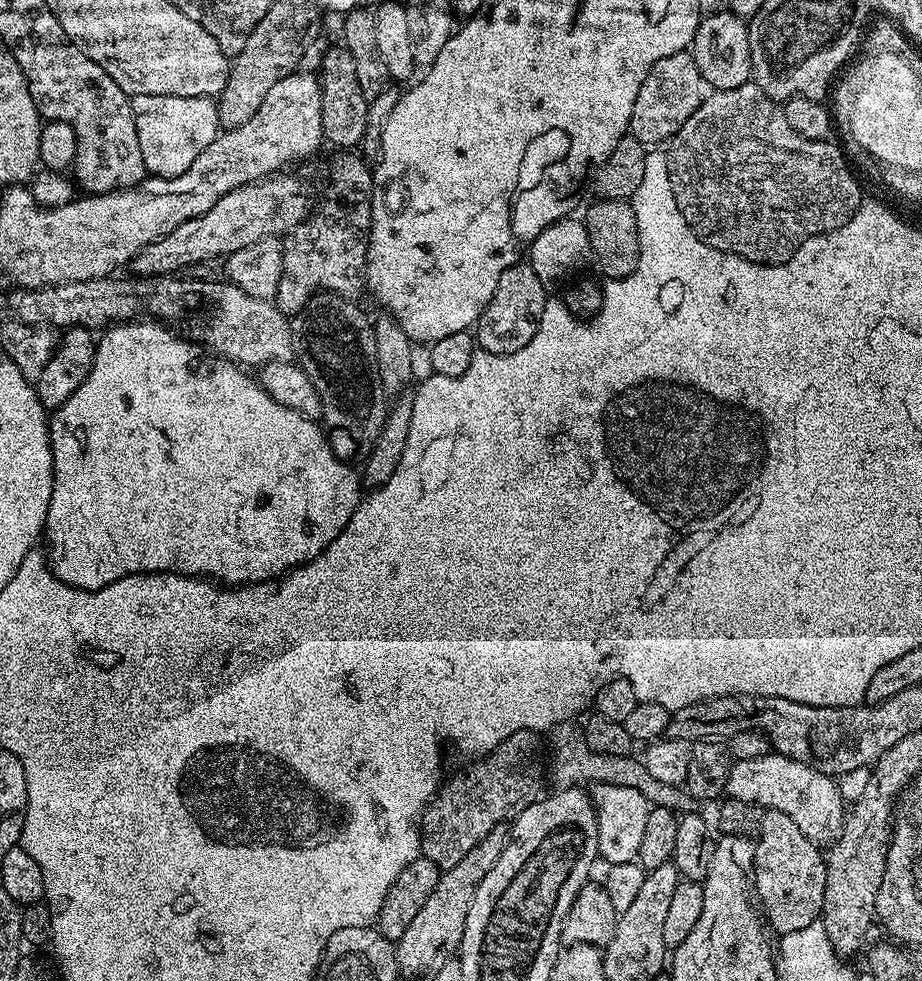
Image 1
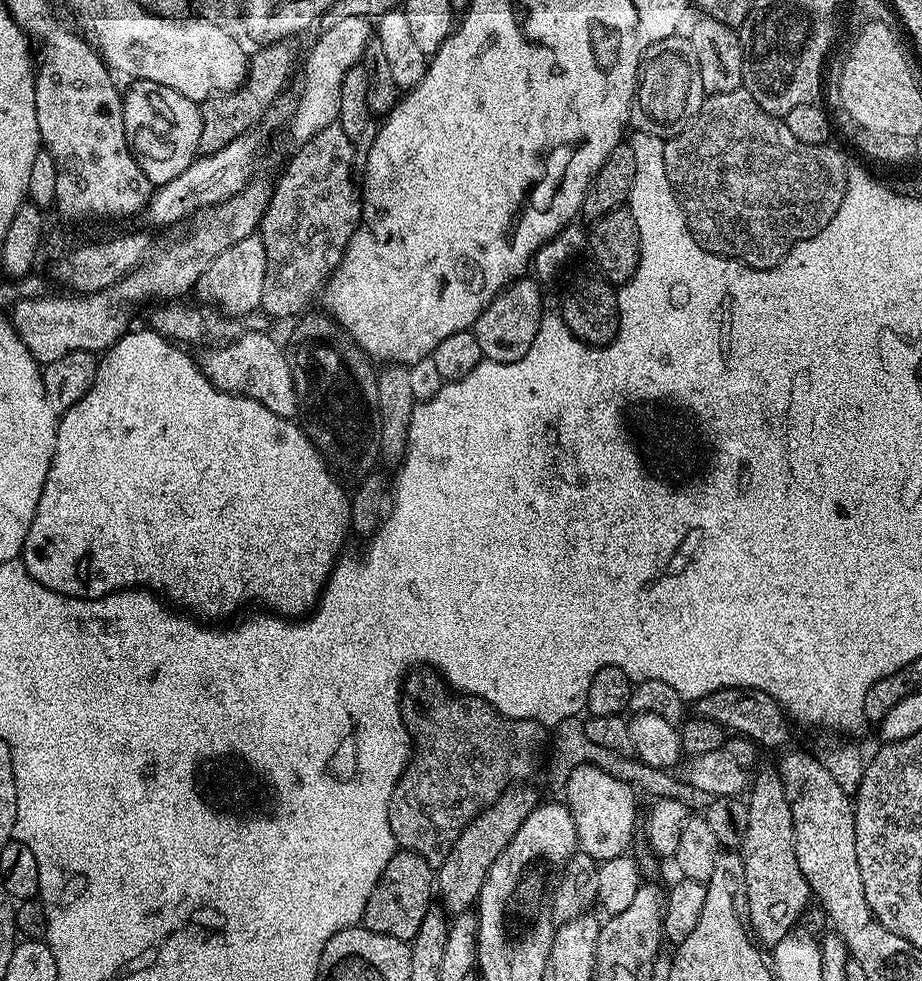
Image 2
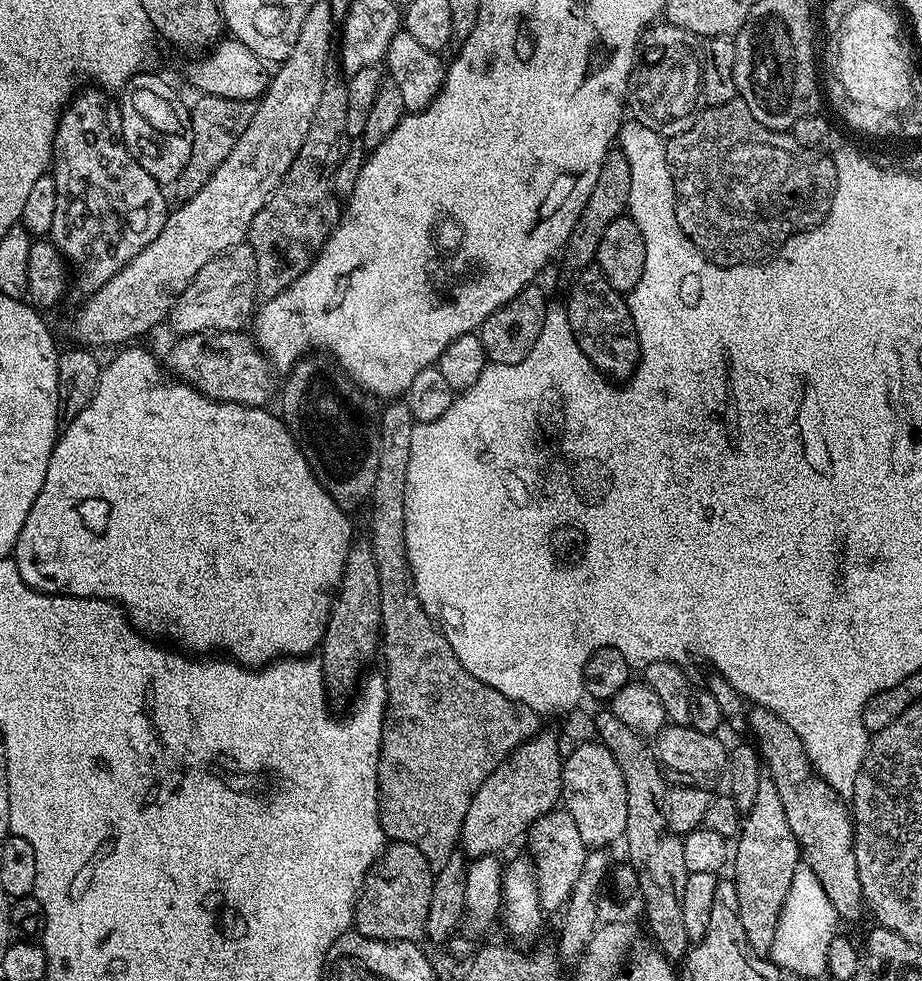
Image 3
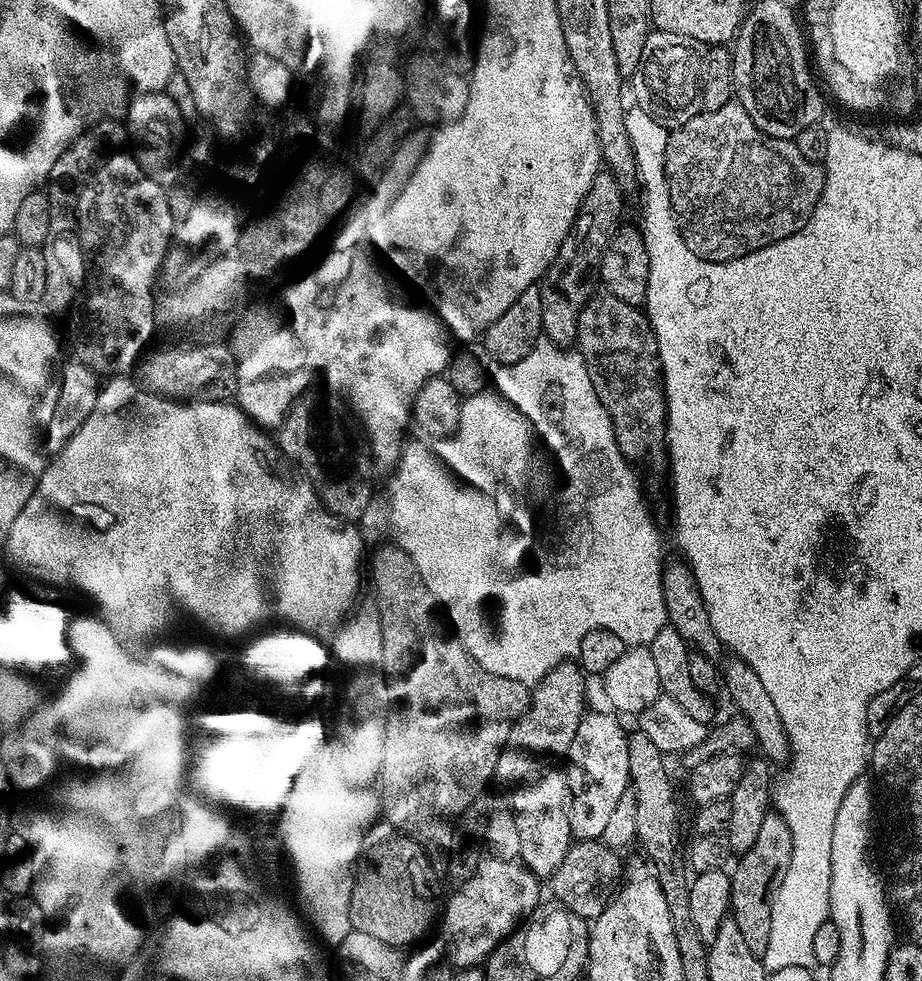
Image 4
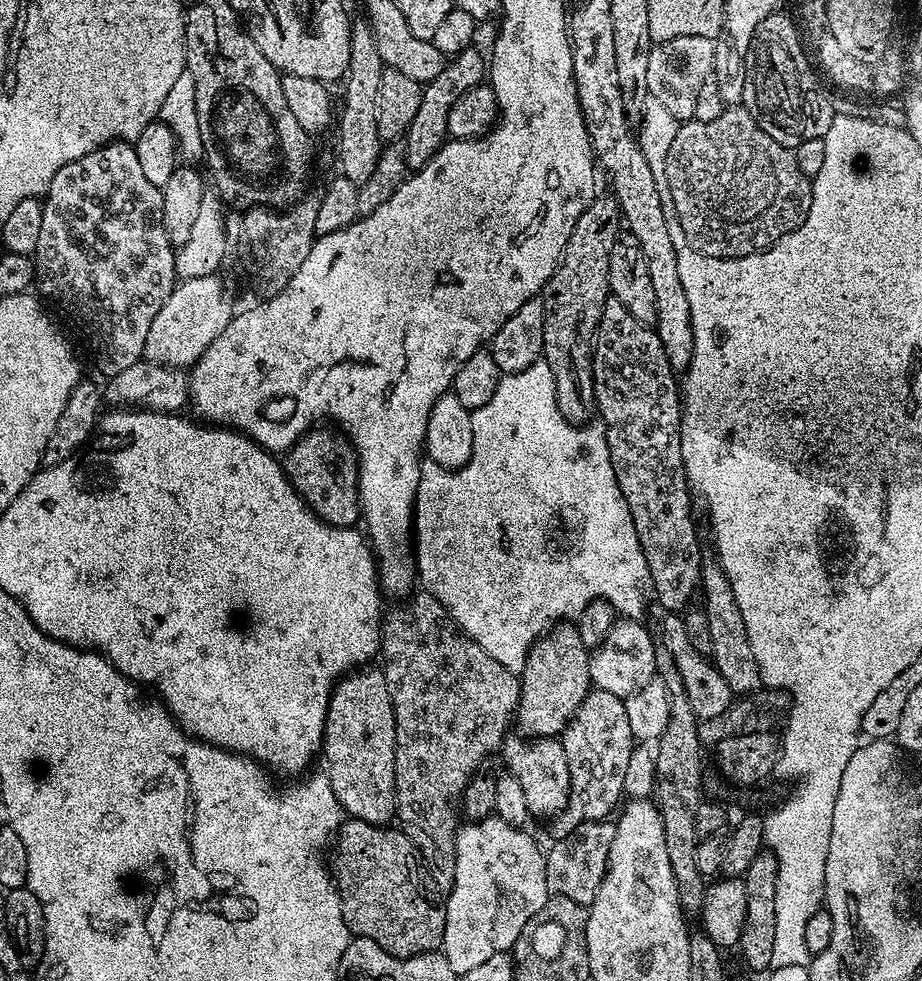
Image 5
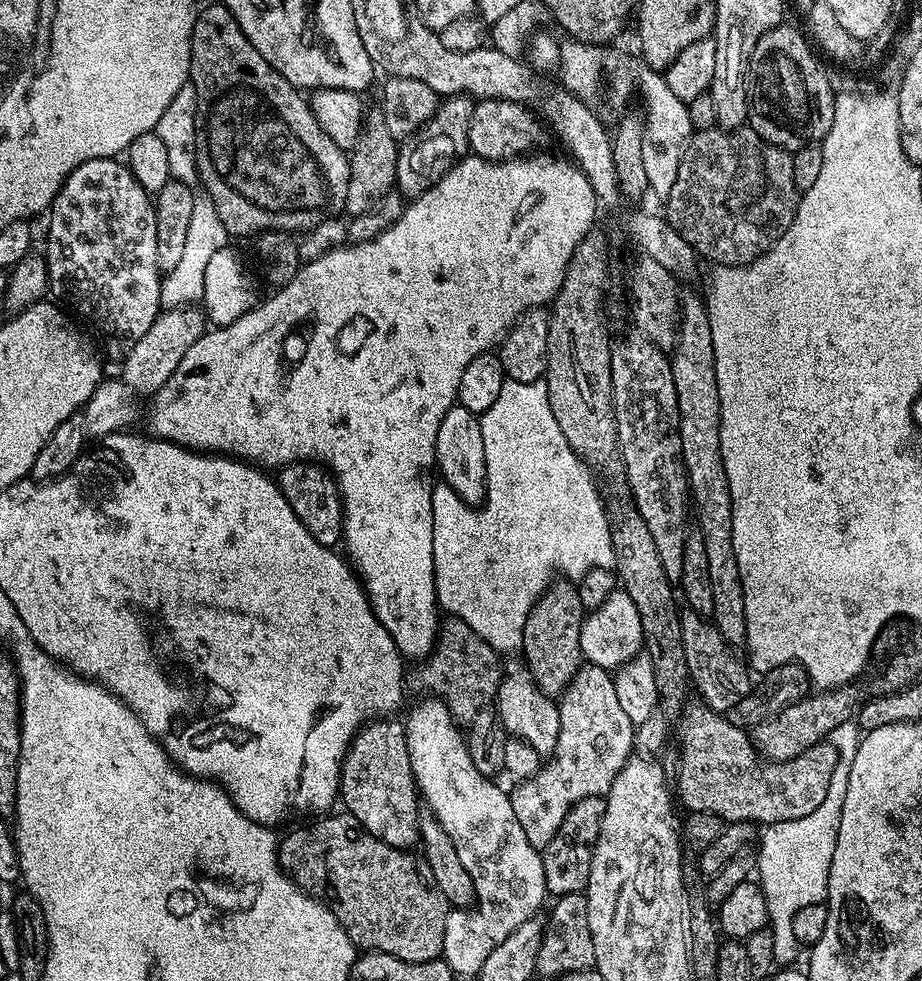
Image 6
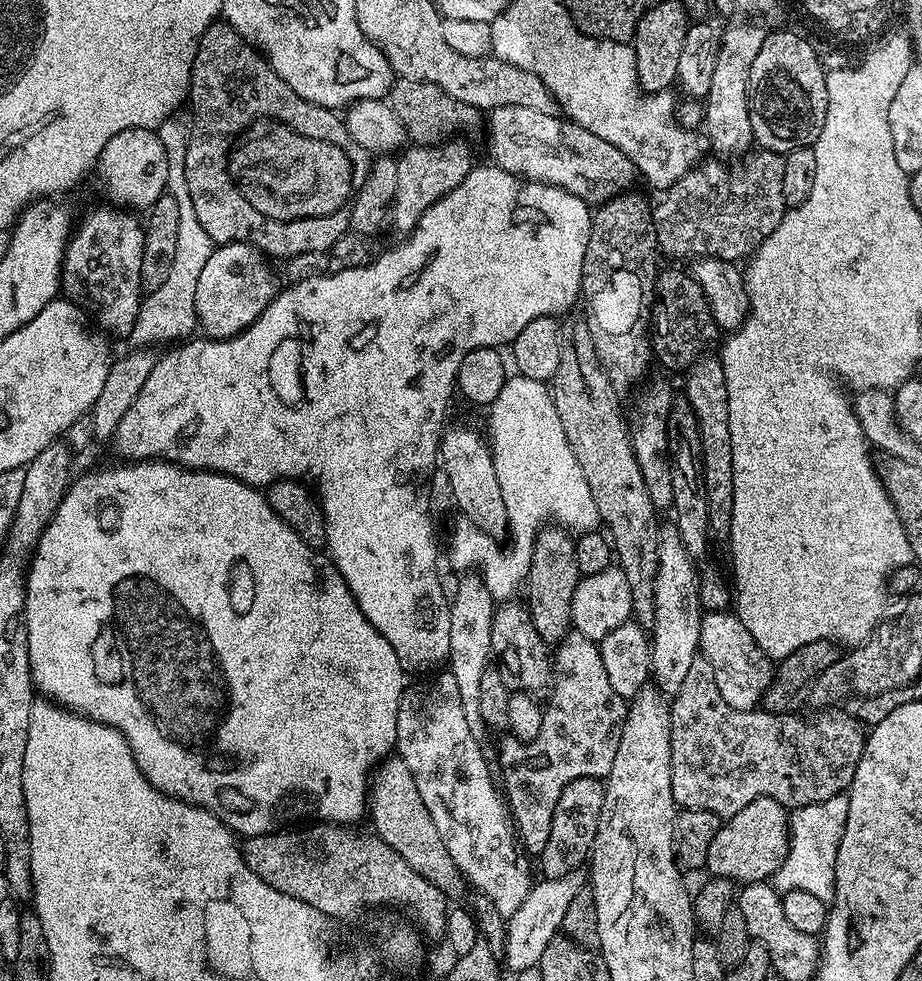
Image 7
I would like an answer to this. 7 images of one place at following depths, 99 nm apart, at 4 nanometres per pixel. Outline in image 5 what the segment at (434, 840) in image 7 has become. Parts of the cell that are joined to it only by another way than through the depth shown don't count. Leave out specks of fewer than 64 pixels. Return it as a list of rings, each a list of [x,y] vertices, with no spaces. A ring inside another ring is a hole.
[[[353,671],[332,690],[324,723],[322,772],[328,777],[334,798],[351,819],[384,826],[396,815],[396,719],[383,671],[368,671]]]

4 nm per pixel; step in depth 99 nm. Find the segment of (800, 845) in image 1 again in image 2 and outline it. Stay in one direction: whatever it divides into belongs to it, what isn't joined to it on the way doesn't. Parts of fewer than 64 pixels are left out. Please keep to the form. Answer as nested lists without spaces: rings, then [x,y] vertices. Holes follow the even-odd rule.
[[[775,771],[764,772],[760,781],[751,785],[746,796],[748,813],[746,814],[746,838],[742,845],[744,857],[744,900],[748,904],[746,908],[746,920],[754,933],[755,939],[761,945],[771,946],[782,942],[793,931],[792,928],[800,918],[804,907],[810,901],[810,889],[802,870],[798,870],[798,858],[794,854],[794,826],[792,825],[792,804],[788,801],[788,795],[784,785],[778,782]]]

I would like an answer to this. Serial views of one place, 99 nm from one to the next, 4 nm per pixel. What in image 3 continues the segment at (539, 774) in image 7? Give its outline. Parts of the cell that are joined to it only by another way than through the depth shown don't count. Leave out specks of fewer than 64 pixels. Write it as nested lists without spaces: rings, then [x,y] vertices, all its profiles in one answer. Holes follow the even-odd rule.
[[[577,743],[572,750],[562,760],[563,811],[574,818],[574,826],[578,826],[578,834],[582,834],[582,842],[589,849],[608,848],[626,830],[626,782],[622,770],[605,744]]]

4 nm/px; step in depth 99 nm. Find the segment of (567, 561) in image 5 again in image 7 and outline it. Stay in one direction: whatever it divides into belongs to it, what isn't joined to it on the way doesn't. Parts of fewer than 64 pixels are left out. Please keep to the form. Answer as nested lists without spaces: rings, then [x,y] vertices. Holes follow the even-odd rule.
[[[519,374],[509,375],[487,412],[486,436],[490,441],[494,470],[498,474],[498,486],[502,486],[502,502],[506,504],[508,548],[500,548],[504,546],[494,537],[487,536],[478,530],[478,526],[463,518],[457,519],[453,526],[448,548],[452,551],[454,567],[480,564],[479,575],[486,590],[493,601],[504,602],[515,597],[512,595],[519,588],[521,591],[527,581],[536,534],[541,528],[550,521],[569,533],[579,534],[595,529],[600,515],[592,501],[590,486],[586,486],[586,478],[582,478],[582,466],[578,466],[570,450],[545,381]]]

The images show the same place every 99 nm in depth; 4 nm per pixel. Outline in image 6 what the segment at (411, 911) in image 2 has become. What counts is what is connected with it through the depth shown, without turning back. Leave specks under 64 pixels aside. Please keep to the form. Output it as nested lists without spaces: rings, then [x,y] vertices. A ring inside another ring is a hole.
[[[340,810],[337,816],[324,814],[321,820],[296,828],[278,844],[280,867],[291,876],[292,881],[304,892],[324,901],[331,908],[338,922],[346,930],[352,943],[360,950],[385,952],[411,964],[421,964],[443,957],[443,938],[450,905],[446,894],[438,890],[430,866],[415,851],[395,848],[382,838],[374,838],[370,830]]]

